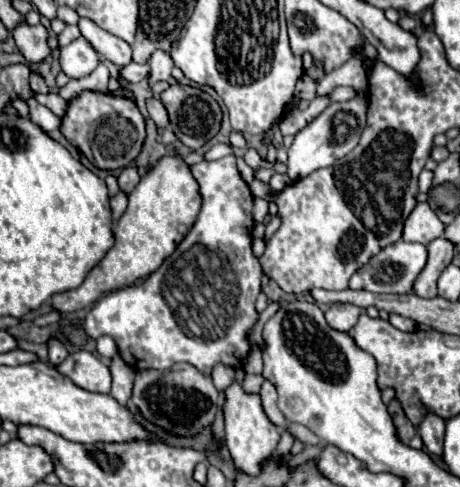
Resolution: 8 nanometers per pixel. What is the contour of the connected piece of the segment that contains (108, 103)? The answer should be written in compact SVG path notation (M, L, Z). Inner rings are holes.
M80 92L76 100L70 100L66 114L62 116L60 132L96 168L108 172L118 172L134 162L146 140L144 116L140 114L138 106L132 100L114 96L110 92Z

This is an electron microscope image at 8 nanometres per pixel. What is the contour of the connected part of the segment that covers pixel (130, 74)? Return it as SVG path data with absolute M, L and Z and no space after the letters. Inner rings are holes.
M130 62L128 66L122 68L122 76L124 76L124 80L128 80L128 82L140 82L140 80L148 78L148 74L150 74L148 64L136 64L136 62Z

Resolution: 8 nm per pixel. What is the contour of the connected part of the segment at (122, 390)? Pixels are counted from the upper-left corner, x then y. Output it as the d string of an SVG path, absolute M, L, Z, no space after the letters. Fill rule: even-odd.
M118 354L112 358L110 372L112 372L112 390L110 390L110 396L116 398L122 406L126 406L130 396L132 396L132 384L134 384L136 372L130 366L126 366L124 360Z

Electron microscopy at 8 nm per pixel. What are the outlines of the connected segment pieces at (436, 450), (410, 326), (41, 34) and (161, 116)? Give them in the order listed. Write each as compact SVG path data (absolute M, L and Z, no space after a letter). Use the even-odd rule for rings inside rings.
M432 412L424 416L418 426L418 434L424 440L424 446L430 454L442 456L442 442L444 442L444 420Z
M396 314L390 316L390 324L396 326L398 330L402 330L402 332L414 332L416 330L416 322L414 320L408 320L408 318L396 316Z
M20 24L12 30L12 36L16 40L18 50L22 52L24 60L32 66L38 64L40 60L44 60L50 54L50 48L46 44L48 32L42 24L38 26L28 26L28 24Z
M148 98L146 100L146 108L148 108L150 118L158 124L158 128L164 128L168 124L168 112L166 112L164 104L158 98Z

